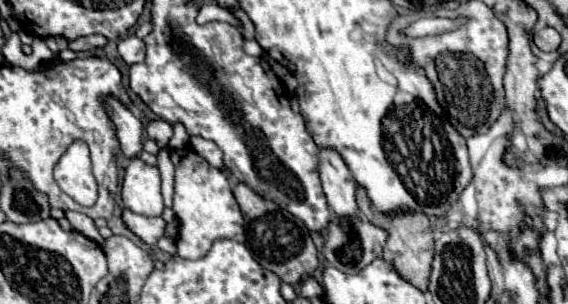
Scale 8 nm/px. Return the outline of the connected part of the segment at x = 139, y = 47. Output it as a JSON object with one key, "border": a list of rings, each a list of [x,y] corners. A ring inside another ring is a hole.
{"border":[[[126,36],[118,42],[118,54],[128,66],[138,64],[144,60],[144,42],[136,36]]]}

